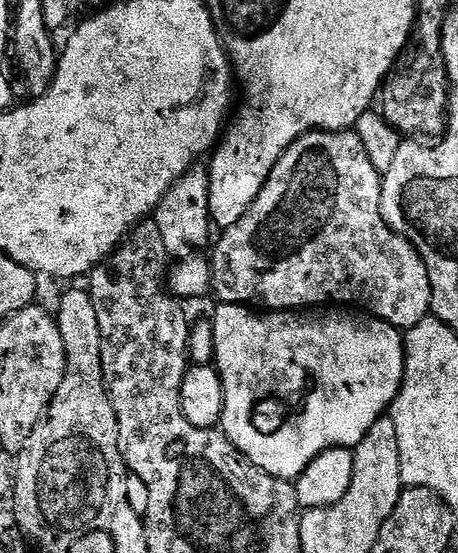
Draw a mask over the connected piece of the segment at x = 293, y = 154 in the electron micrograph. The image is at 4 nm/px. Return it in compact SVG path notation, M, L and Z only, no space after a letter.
M317 130L306 132L288 146L288 150L276 162L268 182L260 190L256 202L248 206L244 218L236 222L236 226L225 229L222 236L213 245L212 255L212 292L224 304L245 304L247 306L259 306L266 310L314 310L317 304L330 304L334 306L357 306L365 310L369 315L378 316L392 327L405 330L416 326L424 317L431 315L430 303L432 302L432 286L428 278L428 270L425 262L420 258L418 251L411 246L400 234L396 234L384 222L382 217L382 178L383 173L372 166L372 158L368 158L368 150L364 148L364 142L359 138L357 131L345 132L319 132Z

